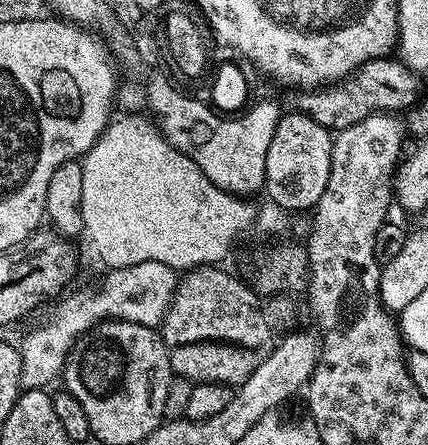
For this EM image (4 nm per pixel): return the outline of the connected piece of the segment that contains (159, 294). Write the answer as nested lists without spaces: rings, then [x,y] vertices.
[[[143,261],[129,265],[123,269],[110,269],[109,273],[98,286],[97,290],[81,290],[69,295],[56,310],[55,314],[43,325],[33,329],[19,344],[21,352],[20,380],[22,389],[44,389],[56,377],[62,375],[69,353],[74,344],[87,331],[92,330],[100,322],[120,321],[142,324],[143,327],[160,327],[170,306],[179,281],[178,271],[158,261]]]

